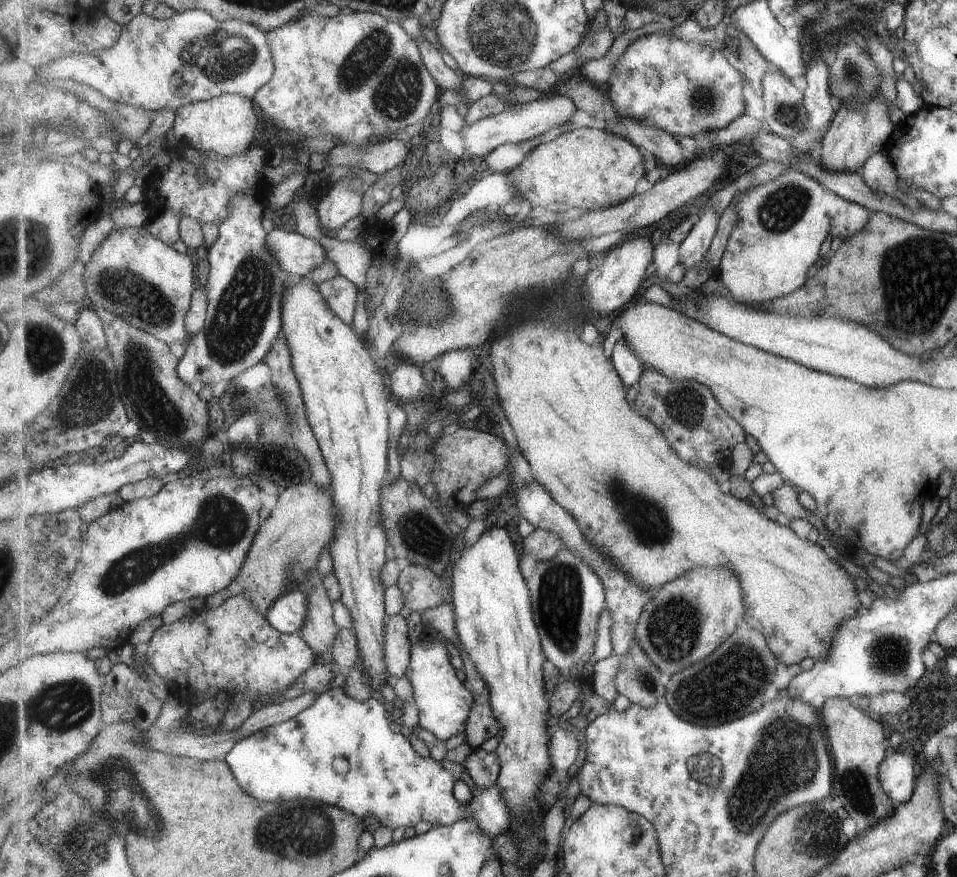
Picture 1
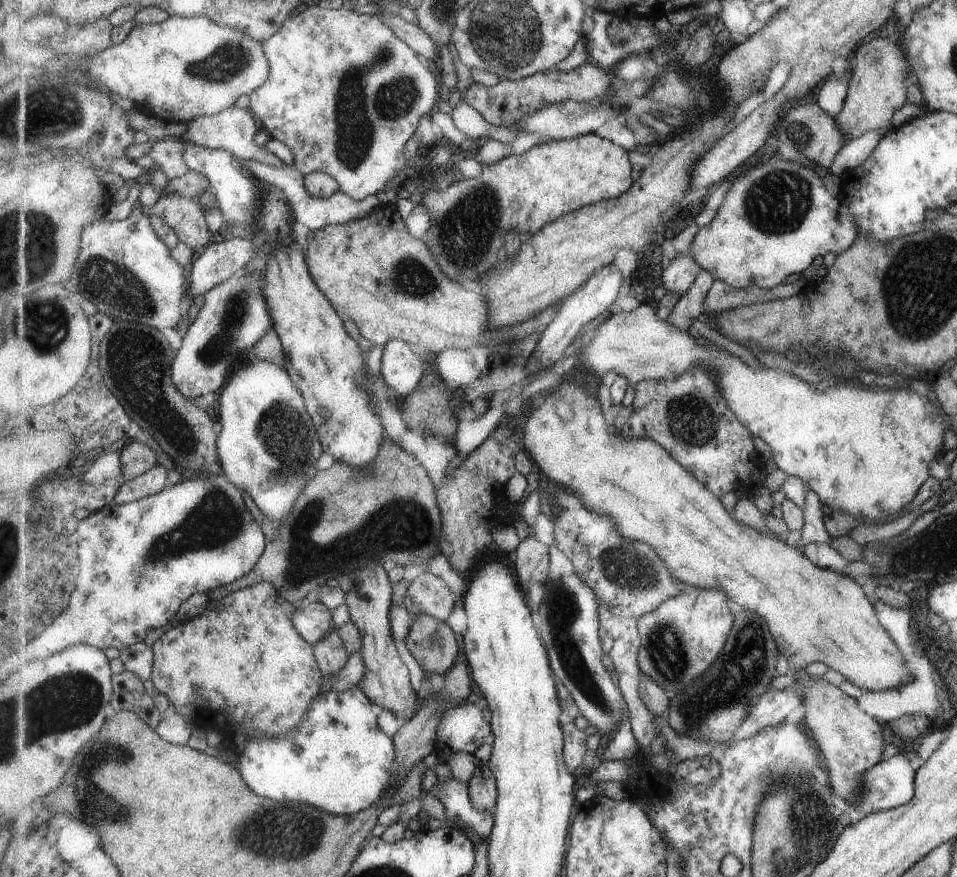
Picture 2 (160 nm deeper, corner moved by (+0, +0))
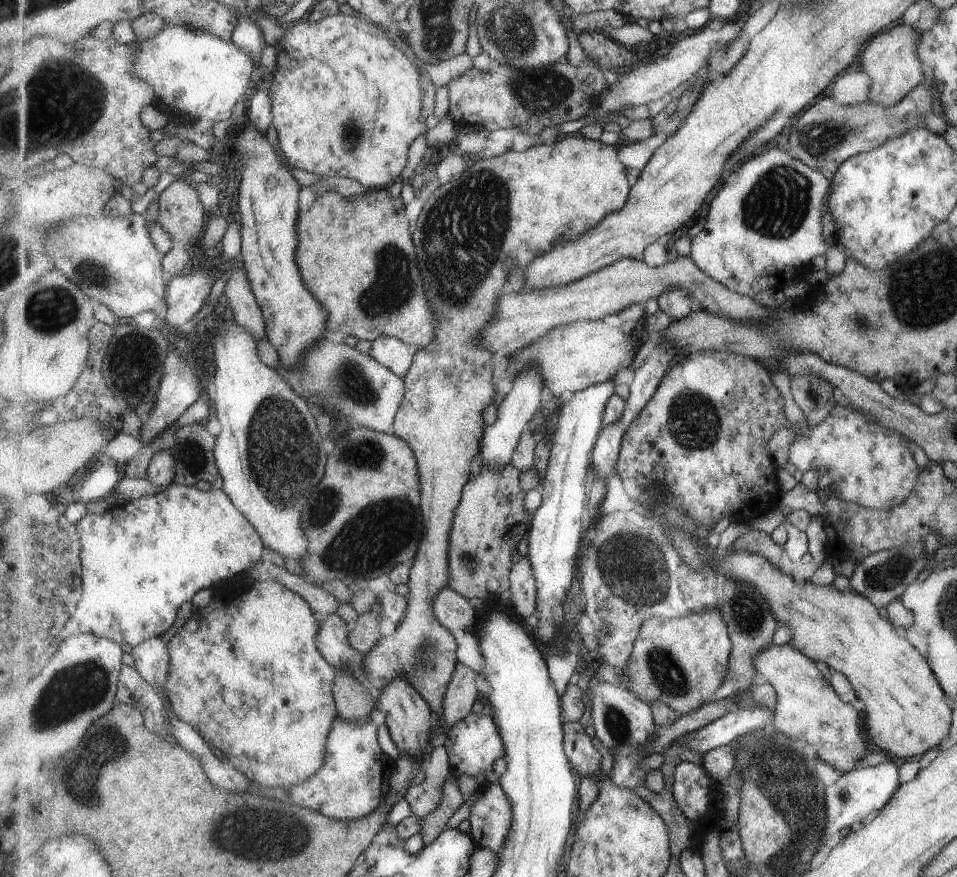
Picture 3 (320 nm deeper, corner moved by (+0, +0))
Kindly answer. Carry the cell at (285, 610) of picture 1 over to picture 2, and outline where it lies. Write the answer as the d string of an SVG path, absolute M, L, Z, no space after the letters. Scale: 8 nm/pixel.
M321 602L309 603L305 608L295 610L296 628L313 646L336 628L332 610Z

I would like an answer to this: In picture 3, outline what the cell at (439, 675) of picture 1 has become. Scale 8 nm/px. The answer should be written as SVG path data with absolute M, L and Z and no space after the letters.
M471 713L466 719L455 724L447 735L451 738L452 746L449 748L450 770L459 775L478 777L484 773L493 773L493 764L506 755L505 743L500 735L499 726L492 716Z

